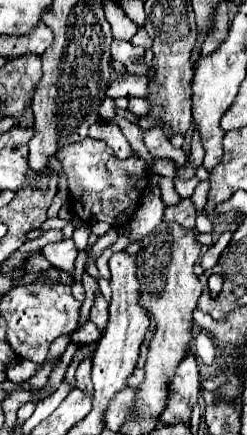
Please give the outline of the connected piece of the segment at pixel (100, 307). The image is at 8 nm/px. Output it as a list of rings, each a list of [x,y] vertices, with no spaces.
[[[97,291],[95,293],[95,303],[93,303],[93,307],[91,307],[91,321],[103,331],[105,329],[105,325],[107,325],[107,301],[105,301],[105,297],[103,297],[103,293],[101,291]]]

